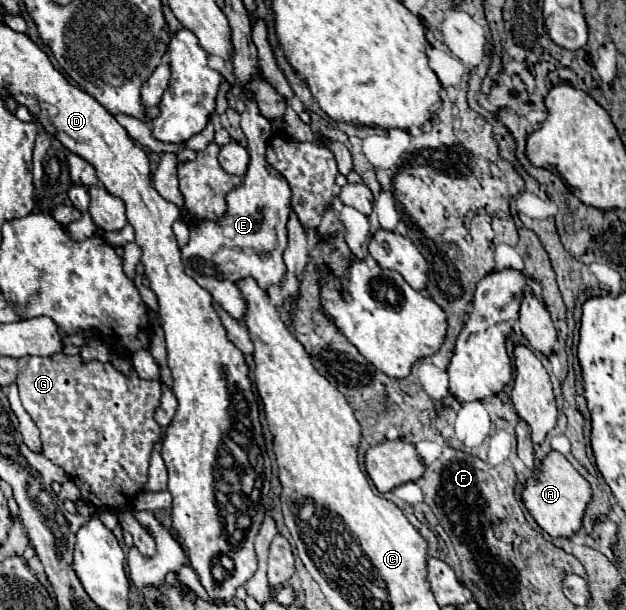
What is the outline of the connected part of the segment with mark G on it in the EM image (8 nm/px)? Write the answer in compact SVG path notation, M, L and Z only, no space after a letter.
M57 354L47 358L31 356L17 376L17 386L23 408L41 432L41 454L65 470L65 474L81 490L81 498L87 504L103 510L115 510L119 506L127 506L129 500L143 490L153 444L161 438L161 426L153 418L161 400L159 380L143 380L135 370L125 376L115 370L111 362L83 362L79 354Z

